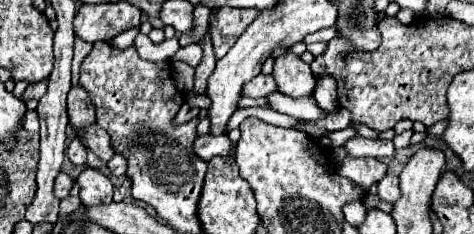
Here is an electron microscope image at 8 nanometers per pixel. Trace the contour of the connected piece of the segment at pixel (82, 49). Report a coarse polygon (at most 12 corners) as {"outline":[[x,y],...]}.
{"outline":[[75,37],[71,63],[72,86],[79,83],[80,67],[93,44]]}

